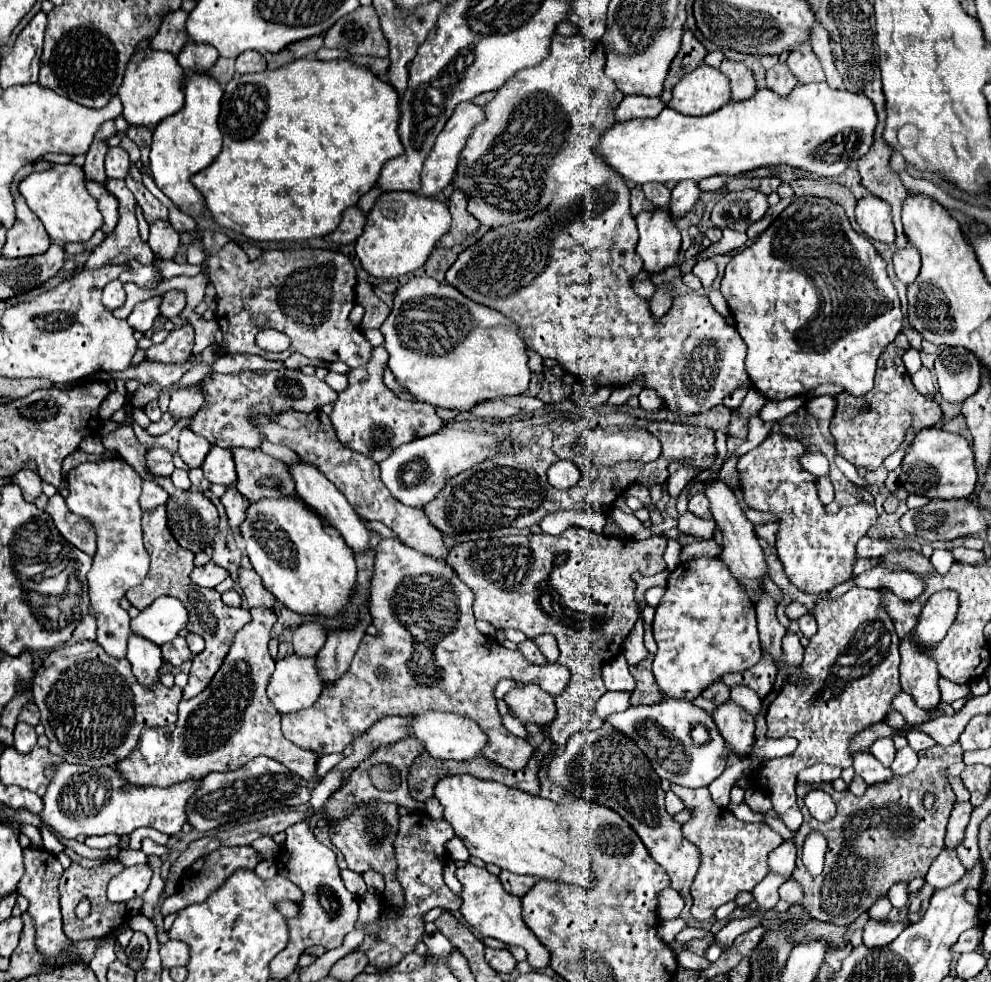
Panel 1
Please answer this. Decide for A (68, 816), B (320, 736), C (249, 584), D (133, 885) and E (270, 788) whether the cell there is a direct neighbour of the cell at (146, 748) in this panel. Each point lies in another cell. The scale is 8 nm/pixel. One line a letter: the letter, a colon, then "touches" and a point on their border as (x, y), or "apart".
A: touches (151, 785)
B: touches (294, 742)
C: touches (261, 607)
D: apart
E: touches (253, 759)

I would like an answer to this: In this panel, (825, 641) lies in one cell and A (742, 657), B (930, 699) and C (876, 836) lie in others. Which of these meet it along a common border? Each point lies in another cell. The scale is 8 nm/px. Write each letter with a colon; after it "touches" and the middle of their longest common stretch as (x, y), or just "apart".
A: apart
B: touches (898, 665)
C: touches (798, 806)

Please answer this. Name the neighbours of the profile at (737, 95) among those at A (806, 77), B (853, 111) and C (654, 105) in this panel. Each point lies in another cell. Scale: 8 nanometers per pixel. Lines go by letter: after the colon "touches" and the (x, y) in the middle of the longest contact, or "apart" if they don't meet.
A: apart
B: touches (745, 99)
C: apart

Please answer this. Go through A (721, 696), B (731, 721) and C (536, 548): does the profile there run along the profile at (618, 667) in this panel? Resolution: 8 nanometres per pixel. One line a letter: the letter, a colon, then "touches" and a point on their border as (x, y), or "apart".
A: apart
B: apart
C: touches (604, 685)

